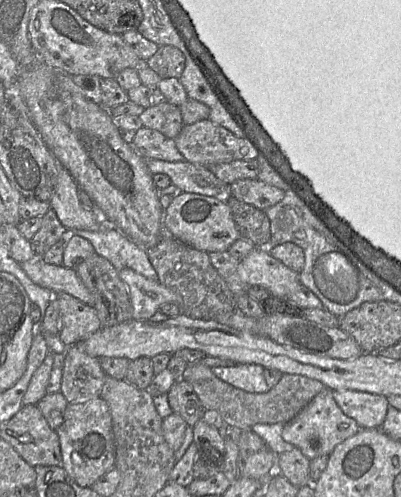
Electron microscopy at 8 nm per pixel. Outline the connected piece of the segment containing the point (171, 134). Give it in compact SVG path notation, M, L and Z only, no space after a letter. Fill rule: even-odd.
M168 102L145 108L139 117L144 127L157 130L170 139L175 139L184 126L180 108Z

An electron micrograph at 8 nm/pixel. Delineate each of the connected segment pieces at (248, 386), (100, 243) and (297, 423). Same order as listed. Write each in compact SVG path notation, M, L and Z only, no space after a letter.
M258 364L213 367L212 371L224 382L249 393L265 393L270 390L264 377L264 368Z
M103 225L97 231L67 231L67 236L69 234L76 234L88 240L96 253L107 259L117 271L129 268L148 279L158 281L157 273L149 261L146 249L135 244L118 229Z
M325 388L291 422L284 425L282 438L299 448L309 460L312 460L319 456L330 455L338 444L359 430L361 428L357 422L346 416L337 405L333 391Z

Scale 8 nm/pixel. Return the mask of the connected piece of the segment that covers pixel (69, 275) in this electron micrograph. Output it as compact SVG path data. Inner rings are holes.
M38 256L19 264L35 284L54 293L67 293L93 307L93 296L75 270L48 264Z

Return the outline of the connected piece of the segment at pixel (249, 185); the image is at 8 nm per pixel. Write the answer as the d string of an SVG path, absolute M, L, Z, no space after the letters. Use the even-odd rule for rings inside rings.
M256 179L237 180L228 186L229 196L262 211L279 203L285 192Z

